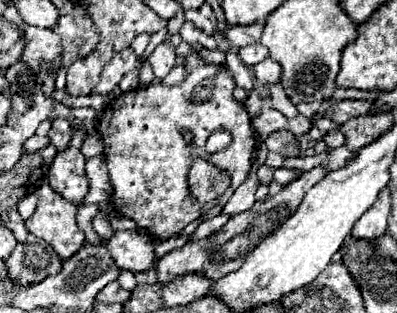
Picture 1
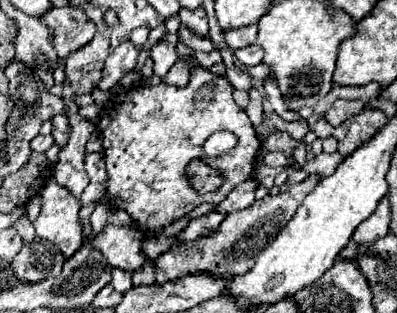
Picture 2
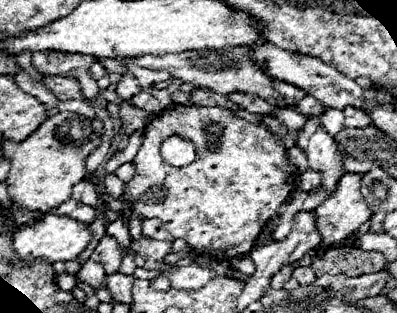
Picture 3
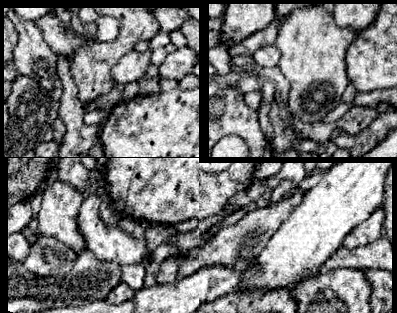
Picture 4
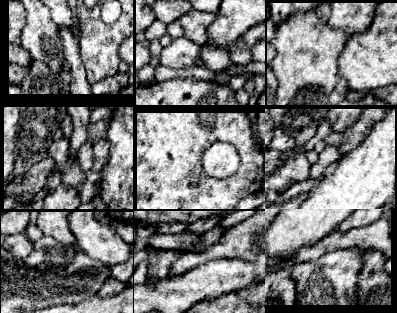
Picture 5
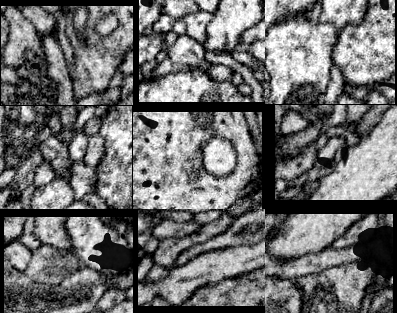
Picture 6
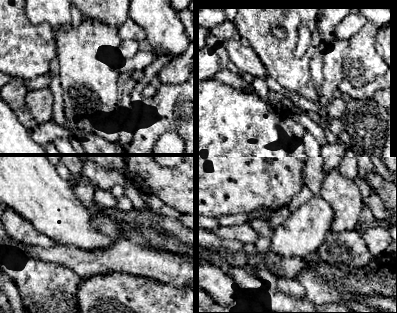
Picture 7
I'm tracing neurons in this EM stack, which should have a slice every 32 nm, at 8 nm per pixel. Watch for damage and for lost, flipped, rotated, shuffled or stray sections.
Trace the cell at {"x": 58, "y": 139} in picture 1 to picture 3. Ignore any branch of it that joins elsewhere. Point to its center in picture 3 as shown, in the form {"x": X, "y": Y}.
{"x": 279, "y": 279}

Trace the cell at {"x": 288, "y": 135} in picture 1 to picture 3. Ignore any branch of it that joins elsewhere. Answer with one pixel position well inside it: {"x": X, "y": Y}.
{"x": 133, "y": 118}

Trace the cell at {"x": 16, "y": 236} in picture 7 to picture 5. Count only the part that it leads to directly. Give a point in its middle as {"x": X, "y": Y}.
{"x": 371, "y": 213}

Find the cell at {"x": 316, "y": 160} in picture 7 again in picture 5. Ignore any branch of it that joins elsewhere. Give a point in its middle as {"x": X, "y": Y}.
{"x": 90, "y": 187}

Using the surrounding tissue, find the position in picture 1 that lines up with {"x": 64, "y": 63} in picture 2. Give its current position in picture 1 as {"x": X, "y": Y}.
{"x": 66, "y": 68}

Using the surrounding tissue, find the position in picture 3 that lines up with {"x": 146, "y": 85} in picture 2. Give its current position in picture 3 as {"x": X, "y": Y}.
{"x": 188, "y": 245}

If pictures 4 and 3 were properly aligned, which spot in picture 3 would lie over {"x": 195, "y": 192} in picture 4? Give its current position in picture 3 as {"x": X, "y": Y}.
{"x": 228, "y": 139}

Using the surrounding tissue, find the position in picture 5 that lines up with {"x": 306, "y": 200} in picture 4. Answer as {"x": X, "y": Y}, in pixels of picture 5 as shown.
{"x": 313, "y": 195}

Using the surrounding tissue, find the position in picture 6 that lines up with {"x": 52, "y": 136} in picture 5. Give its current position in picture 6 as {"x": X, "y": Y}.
{"x": 39, "y": 136}

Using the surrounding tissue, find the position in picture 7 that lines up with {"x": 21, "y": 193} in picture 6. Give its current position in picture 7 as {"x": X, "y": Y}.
{"x": 368, "y": 187}

